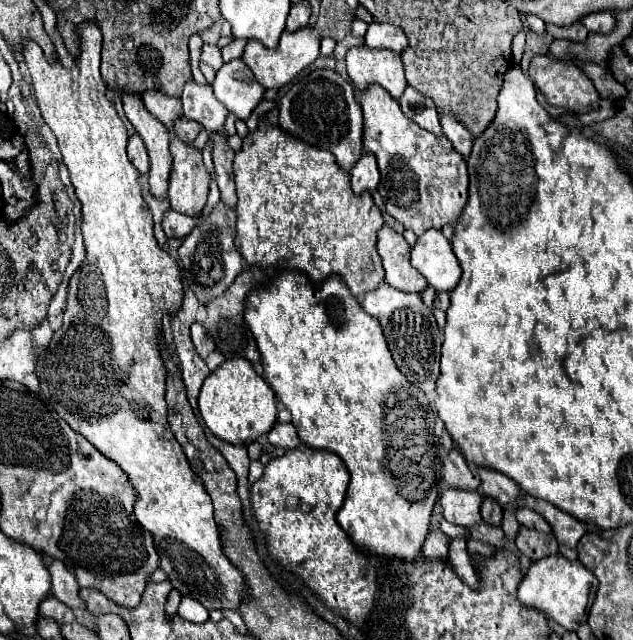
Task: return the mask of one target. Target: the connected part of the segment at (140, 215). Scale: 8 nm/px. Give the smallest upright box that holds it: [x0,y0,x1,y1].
[23,24,245,610]

